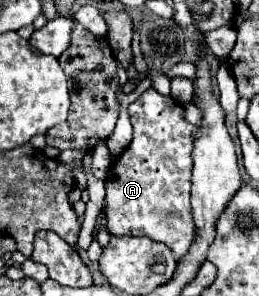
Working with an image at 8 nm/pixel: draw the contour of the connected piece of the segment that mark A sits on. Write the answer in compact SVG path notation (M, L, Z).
M155 88L143 92L133 104L129 104L129 116L133 124L133 140L129 148L117 158L107 178L105 214L109 218L107 230L111 236L147 236L153 242L161 242L171 248L179 262L185 250L193 244L193 214L190 203L191 175L193 168L193 132L195 126L183 120L183 106L173 102L171 96L159 94Z

